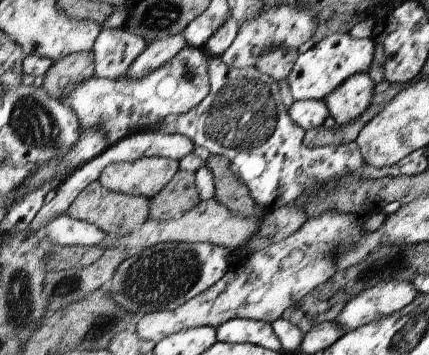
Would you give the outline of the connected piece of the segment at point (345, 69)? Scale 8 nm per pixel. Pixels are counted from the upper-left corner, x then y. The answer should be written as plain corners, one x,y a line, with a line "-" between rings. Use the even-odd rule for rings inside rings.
336,33
300,54
285,79
294,100
324,100
349,76
367,72
373,63
375,43
372,38
354,39
348,33

